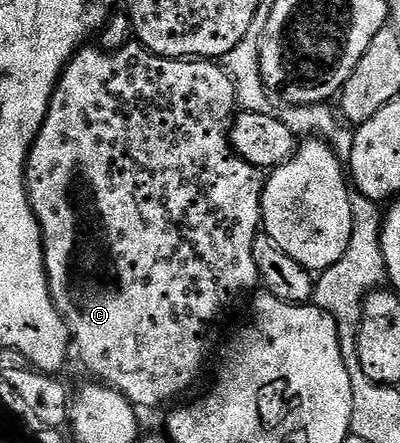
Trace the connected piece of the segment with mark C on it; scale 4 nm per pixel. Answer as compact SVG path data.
M129 42L122 46L120 50L105 52L99 46L81 47L80 51L72 57L64 66L64 73L60 76L60 82L56 85L52 101L48 107L48 113L44 119L44 125L40 127L40 132L36 135L36 141L32 144L32 152L28 156L28 167L26 169L26 187L28 190L28 200L32 204L34 214L40 223L40 233L44 239L44 265L48 275L48 285L52 301L56 303L56 308L60 311L61 318L66 322L71 343L74 345L74 352L80 355L80 360L93 372L97 381L103 382L110 388L115 388L121 392L137 409L156 408L159 404L164 404L167 400L172 400L175 396L180 396L196 379L200 376L200 371L204 368L204 359L208 356L208 340L204 335L211 330L212 324L216 324L224 316L224 311L231 306L235 300L240 300L244 295L247 297L253 291L252 287L260 284L258 266L254 266L254 242L262 228L262 217L260 214L260 203L264 193L265 173L256 168L250 162L241 158L232 148L230 139L230 129L232 121L238 111L236 103L236 87L230 77L227 68L221 66L216 60L205 60L203 58L185 58L183 60L171 60L165 56L159 56L150 51L139 42Z

